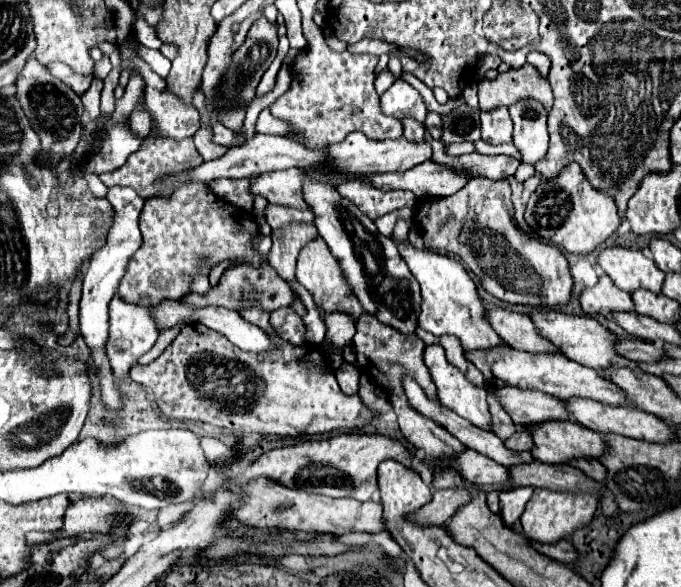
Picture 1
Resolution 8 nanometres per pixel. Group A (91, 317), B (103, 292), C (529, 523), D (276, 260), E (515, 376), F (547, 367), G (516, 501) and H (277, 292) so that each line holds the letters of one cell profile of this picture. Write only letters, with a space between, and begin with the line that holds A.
A B
C
D
E F
G
H

